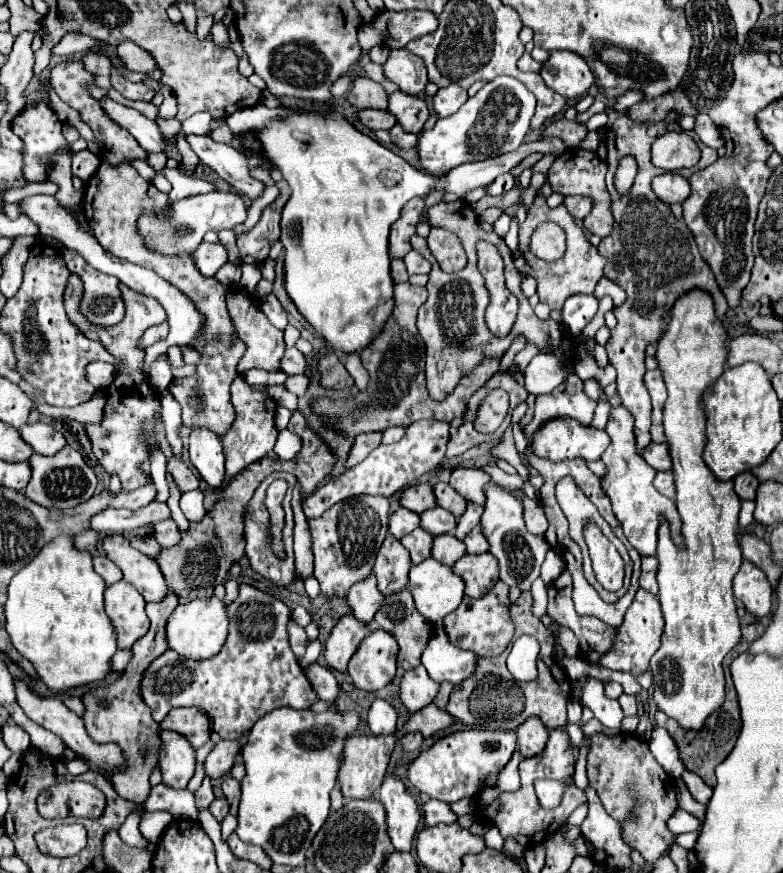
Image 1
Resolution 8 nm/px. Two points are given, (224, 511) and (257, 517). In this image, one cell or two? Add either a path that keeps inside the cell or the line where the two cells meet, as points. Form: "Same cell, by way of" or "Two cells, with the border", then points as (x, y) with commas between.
Two cells, with the border (244, 555), (244, 509), (247, 507), (249, 500), (253, 497), (254, 494)

